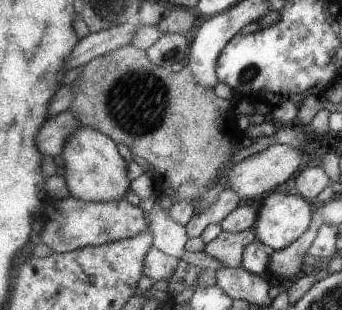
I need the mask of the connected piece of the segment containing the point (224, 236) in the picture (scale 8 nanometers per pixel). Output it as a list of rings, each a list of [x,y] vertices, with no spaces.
[[[255,229],[232,233],[222,230],[220,234],[205,245],[204,252],[219,259],[225,267],[235,268],[241,265],[241,259],[249,243],[256,241]]]

